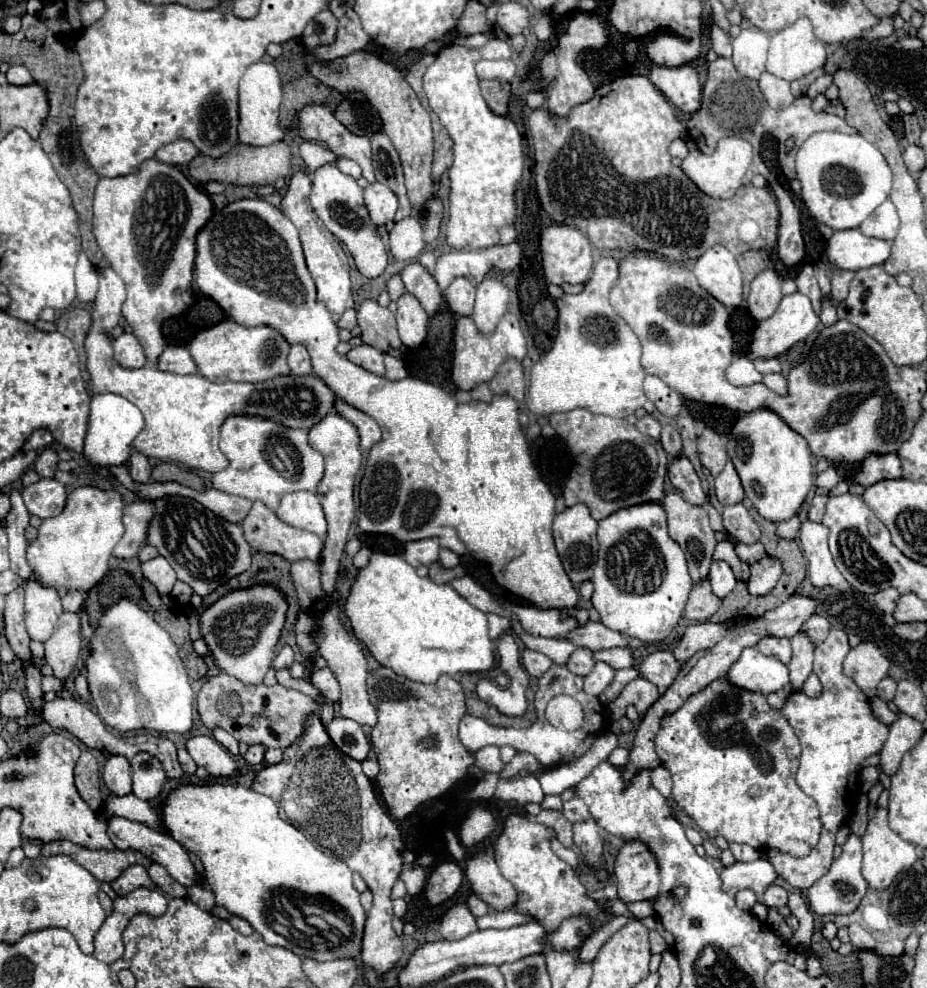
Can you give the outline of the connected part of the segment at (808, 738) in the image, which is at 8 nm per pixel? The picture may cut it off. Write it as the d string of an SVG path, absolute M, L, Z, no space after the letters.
M830 629L826 641L814 649L814 673L822 681L822 693L818 697L794 693L782 707L782 715L792 725L796 737L800 739L800 745L804 745L796 783L818 803L822 819L820 841L808 857L792 857L780 851L766 851L776 873L796 889L810 889L830 869L834 861L836 831L852 809L854 785L860 765L870 755L880 753L888 739L888 727L872 715L868 697L842 671L842 663L848 651L848 635L840 629Z

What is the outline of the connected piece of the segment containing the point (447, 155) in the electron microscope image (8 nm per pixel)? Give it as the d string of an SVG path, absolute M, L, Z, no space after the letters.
M434 113L432 115L432 127L434 127L434 143L436 143L436 149L434 149L434 167L432 167L432 179L434 183L440 183L440 177L450 169L452 165L452 139L450 135L446 133L444 125L440 123L438 115Z

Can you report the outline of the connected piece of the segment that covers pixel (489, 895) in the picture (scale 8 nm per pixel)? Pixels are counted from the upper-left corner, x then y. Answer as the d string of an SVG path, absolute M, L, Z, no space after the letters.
M478 853L476 857L470 857L466 861L464 871L474 893L484 899L492 911L508 911L516 907L518 891L508 879L500 875L492 857Z

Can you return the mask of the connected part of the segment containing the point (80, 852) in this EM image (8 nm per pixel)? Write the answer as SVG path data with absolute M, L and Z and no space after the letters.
M52 841L42 845L42 855L52 857L52 855L68 855L76 863L80 863L84 869L88 869L98 881L114 881L126 867L138 863L142 867L150 867L152 861L142 855L140 851L120 851L120 849L98 849L90 851L82 845L76 845L72 841Z

